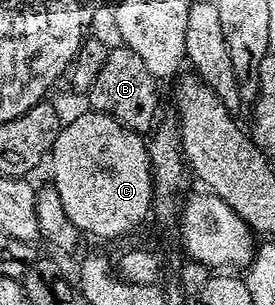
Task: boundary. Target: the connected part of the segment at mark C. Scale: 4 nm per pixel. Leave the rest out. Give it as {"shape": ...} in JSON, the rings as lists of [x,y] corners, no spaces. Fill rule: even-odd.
{"shape":[[[84,111],[81,117],[76,117],[72,122],[65,124],[61,128],[60,133],[56,136],[56,142],[52,145],[50,154],[50,165],[52,161],[52,179],[51,184],[56,187],[59,198],[62,199],[63,210],[69,216],[70,223],[74,225],[81,234],[92,237],[124,237],[127,233],[132,233],[147,217],[152,213],[152,168],[150,167],[150,159],[148,158],[148,146],[145,138],[141,134],[130,131],[126,127],[122,127],[122,123],[118,123],[114,119],[110,119],[101,113],[93,113]]]}

